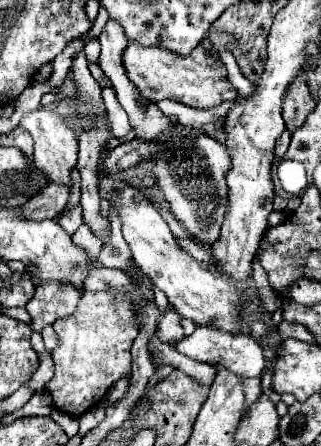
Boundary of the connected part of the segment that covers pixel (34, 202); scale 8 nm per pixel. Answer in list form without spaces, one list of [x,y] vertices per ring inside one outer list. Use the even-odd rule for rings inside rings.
[[[48,184],[26,204],[20,206],[22,216],[30,220],[48,220],[58,216],[70,198],[70,188],[64,184]]]

